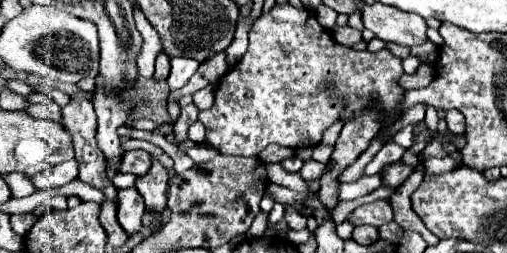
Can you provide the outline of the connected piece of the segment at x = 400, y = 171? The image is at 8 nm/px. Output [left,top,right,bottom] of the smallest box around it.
[382,161,412,187]

